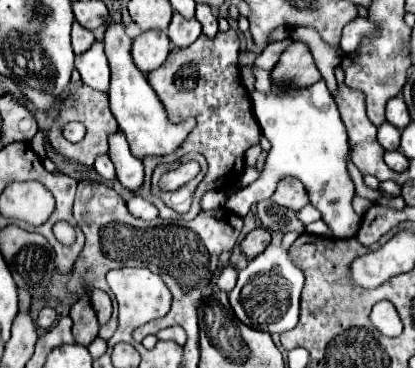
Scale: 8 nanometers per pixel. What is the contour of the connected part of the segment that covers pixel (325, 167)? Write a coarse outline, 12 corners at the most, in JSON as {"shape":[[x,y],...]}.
{"shape":[[326,81],[254,89],[272,149],[226,207],[246,215],[281,178],[354,237],[348,135]]}

